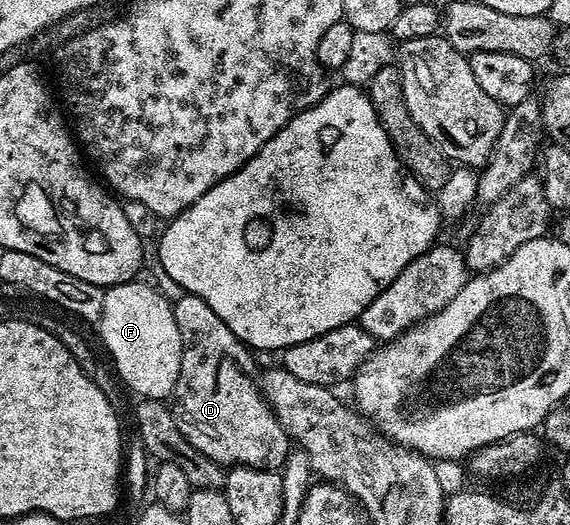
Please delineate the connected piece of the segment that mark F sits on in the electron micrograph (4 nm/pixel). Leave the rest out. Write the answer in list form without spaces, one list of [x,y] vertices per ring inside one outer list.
[[[142,281],[126,282],[110,286],[104,291],[102,315],[97,323],[101,338],[113,358],[114,371],[118,379],[137,393],[142,399],[165,400],[175,391],[177,376],[180,374],[181,352],[183,341],[180,329],[173,316],[172,303],[168,302],[151,287],[141,284]]]

